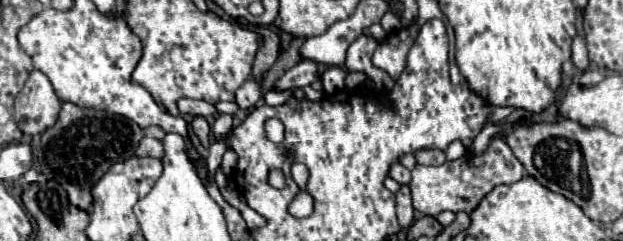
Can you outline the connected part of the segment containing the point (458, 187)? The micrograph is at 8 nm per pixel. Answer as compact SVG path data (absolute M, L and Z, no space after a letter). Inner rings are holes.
M494 137L482 155L476 155L476 157L466 155L466 157L460 157L456 161L446 161L444 165L438 165L438 167L416 165L412 169L410 189L412 189L414 209L424 213L424 215L436 217L440 211L472 213L480 205L484 195L490 193L496 185L516 183L522 177L524 177L524 167L514 157L508 143L500 137Z

